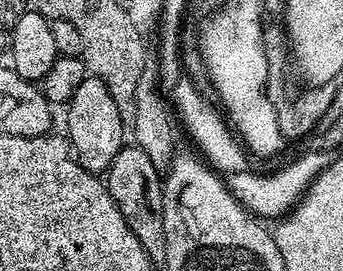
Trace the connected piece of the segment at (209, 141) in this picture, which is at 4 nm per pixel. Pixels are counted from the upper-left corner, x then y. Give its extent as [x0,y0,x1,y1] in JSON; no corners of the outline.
[159,49,247,176]

